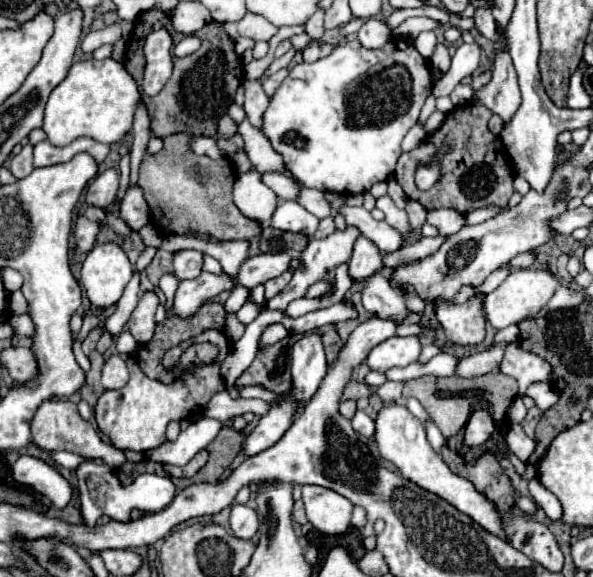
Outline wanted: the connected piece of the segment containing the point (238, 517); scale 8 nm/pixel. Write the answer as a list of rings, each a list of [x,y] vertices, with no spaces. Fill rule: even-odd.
[[[233,504],[231,508],[231,528],[237,538],[253,538],[257,528],[259,528],[259,518],[257,512],[251,510],[249,506],[243,504]]]

